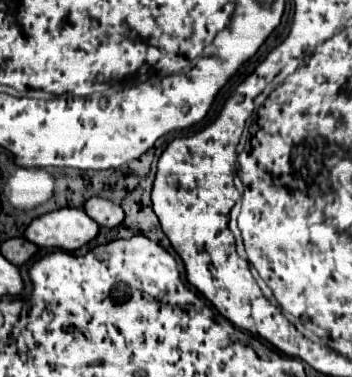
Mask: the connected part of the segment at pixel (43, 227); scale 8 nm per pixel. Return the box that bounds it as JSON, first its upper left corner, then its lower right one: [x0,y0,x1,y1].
[25,208,99,252]

